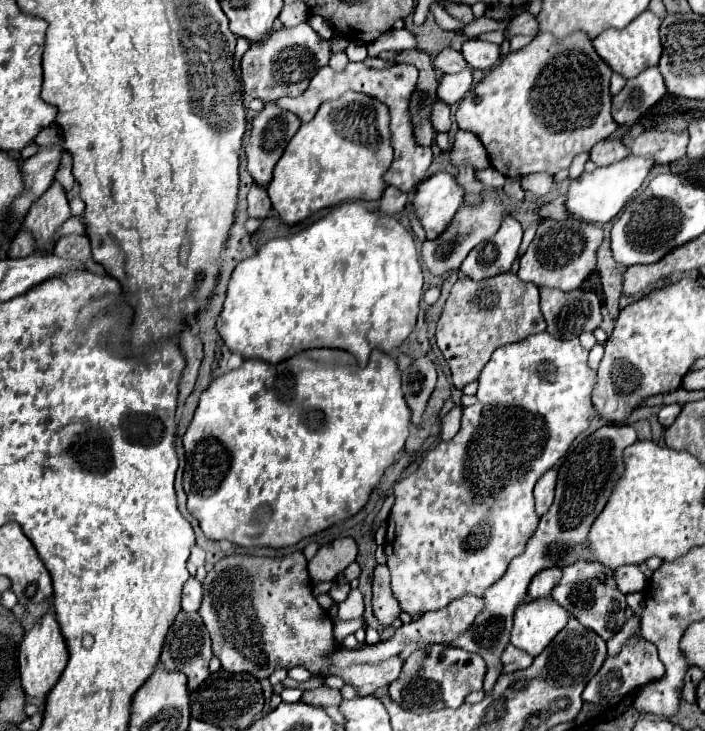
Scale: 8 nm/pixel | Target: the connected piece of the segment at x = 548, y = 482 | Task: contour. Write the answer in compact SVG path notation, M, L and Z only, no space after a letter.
M548 470L538 480L538 484L534 488L534 500L536 500L538 518L542 518L548 512L548 508L550 508L550 504L554 500L554 486L556 486L556 470Z

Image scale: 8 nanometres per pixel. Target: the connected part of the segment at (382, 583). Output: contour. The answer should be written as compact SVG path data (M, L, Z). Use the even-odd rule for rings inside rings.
M376 566L372 588L374 588L374 598L372 598L374 616L382 626L390 626L400 616L402 610L390 590L390 572L386 566Z

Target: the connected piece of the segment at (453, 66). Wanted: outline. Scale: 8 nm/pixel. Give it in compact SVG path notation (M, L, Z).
M444 48L444 50L434 58L434 68L438 68L442 74L458 72L458 70L466 68L466 60L464 60L462 54L456 52L454 48Z

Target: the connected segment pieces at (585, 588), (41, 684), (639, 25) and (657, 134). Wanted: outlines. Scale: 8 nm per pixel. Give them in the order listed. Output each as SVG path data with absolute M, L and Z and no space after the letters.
M586 562L586 564L572 564L564 568L560 584L550 594L558 604L562 604L578 622L590 630L594 630L602 640L610 640L614 634L620 632L626 618L626 596L618 590L614 572L600 562Z
M54 612L44 614L32 626L32 630L24 636L24 640L20 644L20 652L18 652L18 662L20 662L22 688L28 696L44 696L58 682L62 670L68 664L68 648L66 648L66 640L60 632L60 624L58 624Z
M646 10L636 20L632 20L626 28L622 28L622 30L608 28L592 42L594 42L598 56L602 56L602 60L606 60L606 64L614 72L618 72L620 76L630 80L630 78L638 76L640 72L644 72L646 68L658 64L660 54L662 54L662 44L660 44L660 34L658 34L660 24L662 24L662 20L658 20L658 16L654 16L650 10Z
M646 130L636 140L630 140L628 136L622 138L622 142L630 148L632 154L638 156L654 156L656 162L674 162L686 156L688 148L688 132L670 132L670 130Z

